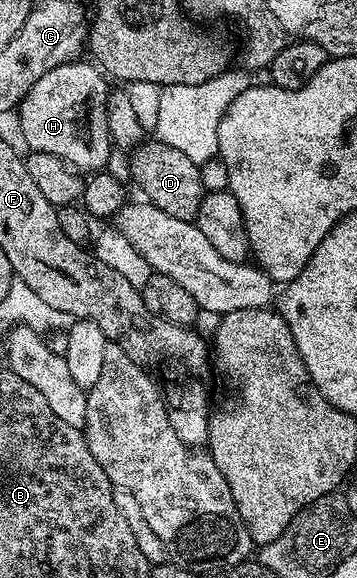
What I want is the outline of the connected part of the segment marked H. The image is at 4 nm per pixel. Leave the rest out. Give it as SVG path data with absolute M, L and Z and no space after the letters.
M83 62L57 65L36 79L20 101L17 116L19 131L31 151L53 153L80 172L95 173L108 166L113 148L107 116L109 79L94 62Z

